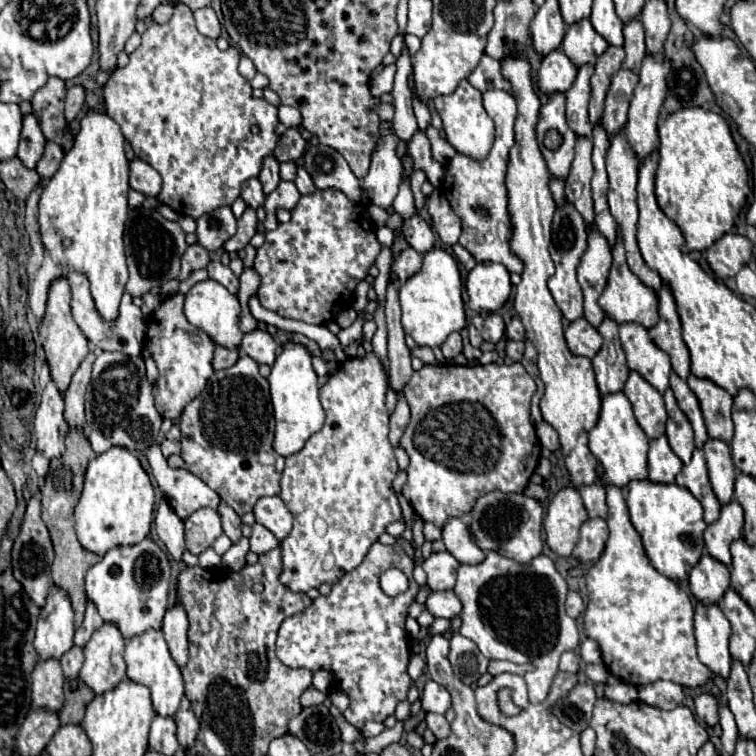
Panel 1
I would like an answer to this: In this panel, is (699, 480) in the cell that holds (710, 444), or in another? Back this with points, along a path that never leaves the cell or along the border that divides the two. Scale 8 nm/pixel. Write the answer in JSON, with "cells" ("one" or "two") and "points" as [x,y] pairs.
{"cells":"two","points":[[703,448],[709,479],[713,491],[722,506]]}

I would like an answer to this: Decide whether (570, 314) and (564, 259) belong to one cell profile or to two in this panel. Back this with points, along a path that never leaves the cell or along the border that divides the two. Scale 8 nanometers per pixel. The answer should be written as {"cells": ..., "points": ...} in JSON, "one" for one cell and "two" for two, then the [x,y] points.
{"cells":"one","points":[[578,303]]}

